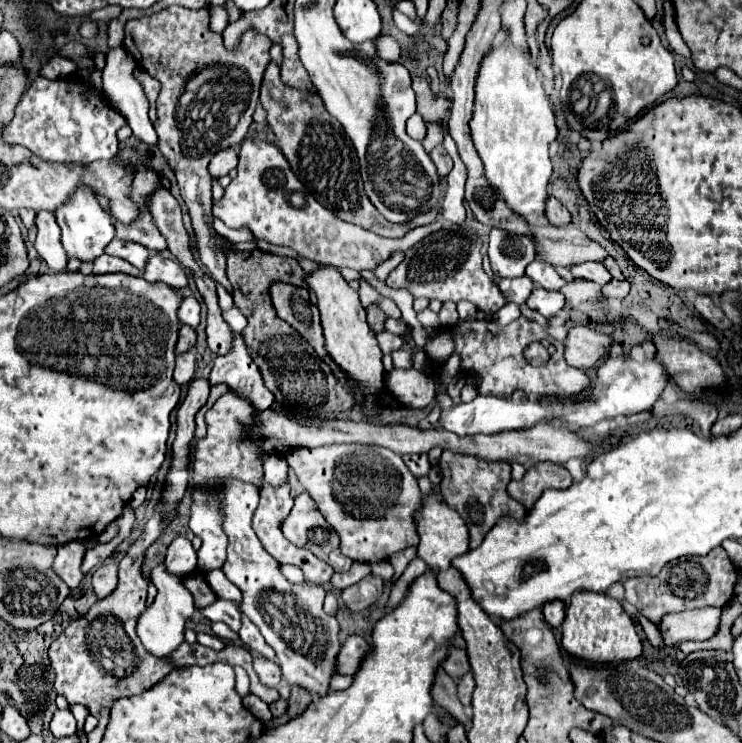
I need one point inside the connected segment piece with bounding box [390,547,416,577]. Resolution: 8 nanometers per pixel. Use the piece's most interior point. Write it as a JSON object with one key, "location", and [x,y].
{"location":[399,562]}

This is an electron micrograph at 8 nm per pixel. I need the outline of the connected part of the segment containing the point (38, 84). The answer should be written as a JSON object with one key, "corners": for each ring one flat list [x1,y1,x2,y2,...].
{"corners":[[36,79,16,107,16,115,4,129,4,141,28,147,46,161,56,163,90,163,110,159,118,153,116,131,128,121,112,111,102,93,94,91,88,81,76,79]]}

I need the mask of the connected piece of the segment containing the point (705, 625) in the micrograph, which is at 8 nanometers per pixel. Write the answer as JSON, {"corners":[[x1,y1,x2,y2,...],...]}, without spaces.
{"corners":[[704,607,696,611,668,613,658,623,658,631,664,645,678,645,690,639,710,639,720,623,720,611,716,607]]}

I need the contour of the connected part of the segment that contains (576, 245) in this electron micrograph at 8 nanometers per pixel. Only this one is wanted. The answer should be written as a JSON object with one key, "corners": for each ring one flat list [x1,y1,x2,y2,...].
{"corners":[[574,225,568,227,532,227,532,243,536,245,536,255,540,261,548,261,558,267,572,267,586,261,602,263,608,251,588,239]]}

